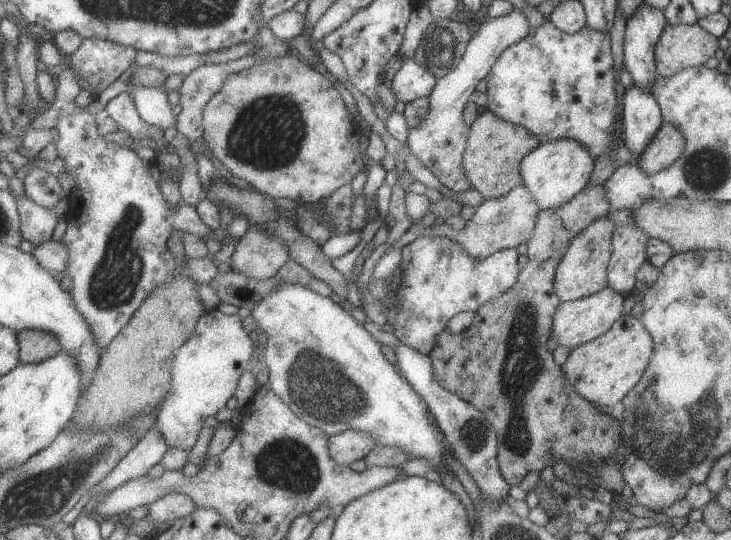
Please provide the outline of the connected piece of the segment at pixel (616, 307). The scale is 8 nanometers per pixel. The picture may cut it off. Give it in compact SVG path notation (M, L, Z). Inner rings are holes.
M610 285L597 293L581 298L577 301L561 301L553 314L553 330L552 335L557 337L558 344L568 347L569 349L576 348L581 344L594 340L607 330L612 328L614 322L622 317L624 312L624 299L621 293L616 292Z

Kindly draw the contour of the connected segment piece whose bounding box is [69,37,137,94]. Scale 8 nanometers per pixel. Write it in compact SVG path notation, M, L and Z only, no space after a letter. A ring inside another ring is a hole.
M90 37L70 62L80 76L97 91L104 92L136 62L135 46L126 46L111 40Z

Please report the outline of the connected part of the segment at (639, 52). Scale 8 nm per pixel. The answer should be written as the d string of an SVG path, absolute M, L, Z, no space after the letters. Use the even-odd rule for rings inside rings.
M642 3L627 20L625 26L624 66L632 75L633 82L650 92L654 79L659 75L655 59L655 44L668 23L663 10Z

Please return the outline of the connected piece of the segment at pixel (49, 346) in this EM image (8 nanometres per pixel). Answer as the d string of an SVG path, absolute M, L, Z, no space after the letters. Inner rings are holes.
M40 329L23 330L19 338L22 342L24 364L38 364L57 357L63 351L61 342L55 334Z

